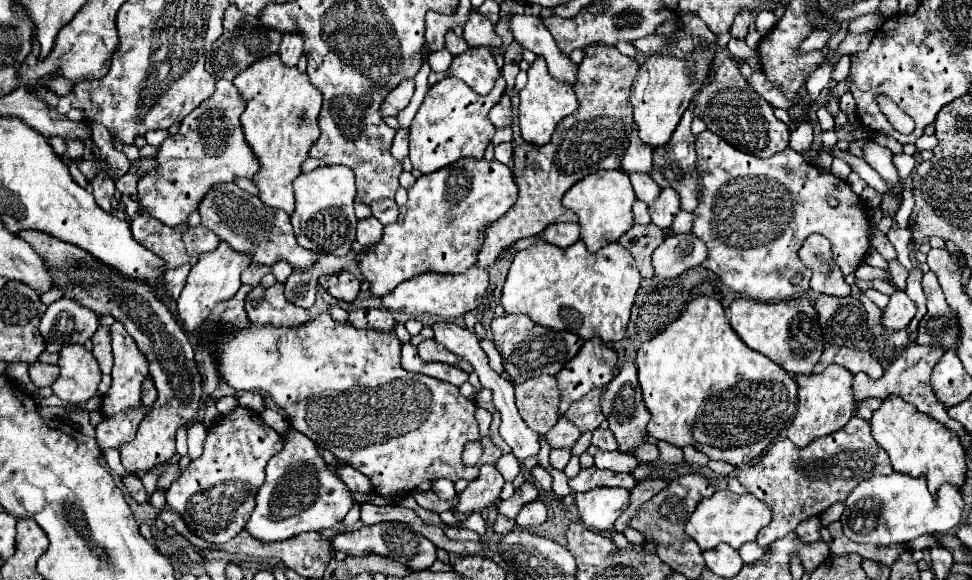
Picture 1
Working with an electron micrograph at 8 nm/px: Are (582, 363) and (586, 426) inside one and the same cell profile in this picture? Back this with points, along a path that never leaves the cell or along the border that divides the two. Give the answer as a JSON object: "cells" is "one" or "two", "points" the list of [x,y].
{"cells":"two","points":[[564,416],[571,407],[571,404],[578,402],[583,396],[586,396],[594,389],[606,387]]}

